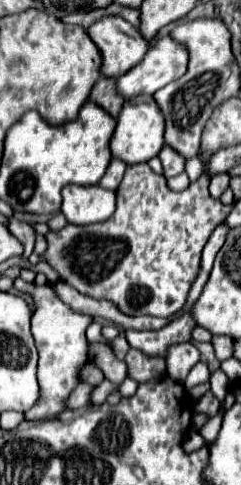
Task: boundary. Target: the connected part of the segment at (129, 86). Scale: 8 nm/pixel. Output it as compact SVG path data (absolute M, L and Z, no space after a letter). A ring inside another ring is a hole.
M170 35L160 37L146 57L128 73L118 77L116 89L122 97L154 95L164 85L182 77L188 69L188 51Z

